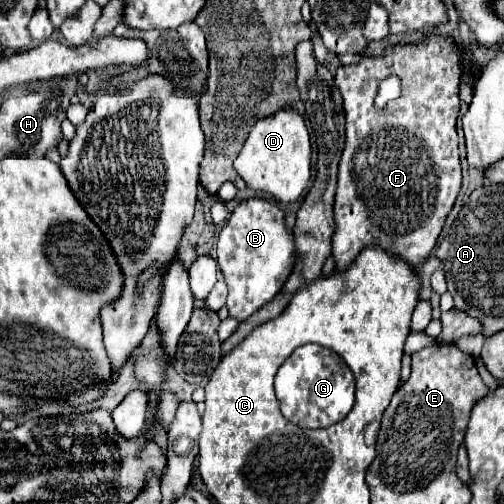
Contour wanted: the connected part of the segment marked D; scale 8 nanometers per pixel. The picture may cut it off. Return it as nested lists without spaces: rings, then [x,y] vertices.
[[[279,109],[259,119],[233,161],[233,167],[247,187],[269,193],[279,203],[297,201],[311,179],[311,141],[303,117],[295,109]]]

